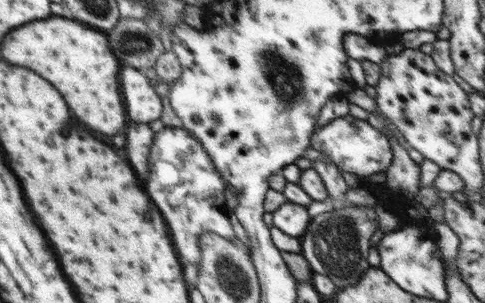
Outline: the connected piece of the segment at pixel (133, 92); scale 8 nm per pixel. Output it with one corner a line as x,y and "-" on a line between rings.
122,66
121,90
125,96
129,121
149,124
161,118
161,98
155,93
154,87
142,70

